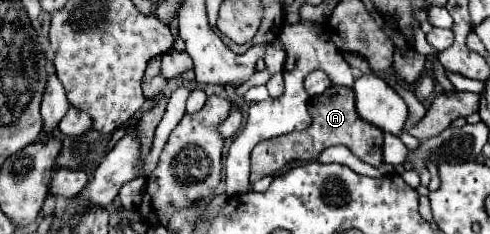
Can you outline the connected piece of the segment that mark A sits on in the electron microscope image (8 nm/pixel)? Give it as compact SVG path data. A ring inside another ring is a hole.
M332 85L326 93L322 93L320 97L314 97L310 101L310 115L312 115L312 125L308 129L304 129L300 133L294 131L288 135L280 135L280 137L262 141L254 147L252 173L250 173L252 183L262 179L264 175L274 175L290 161L314 161L326 147L332 147L332 145L346 145L358 159L362 159L368 165L378 167L382 163L384 133L378 127L374 127L358 117L356 107L354 107L352 89Z

